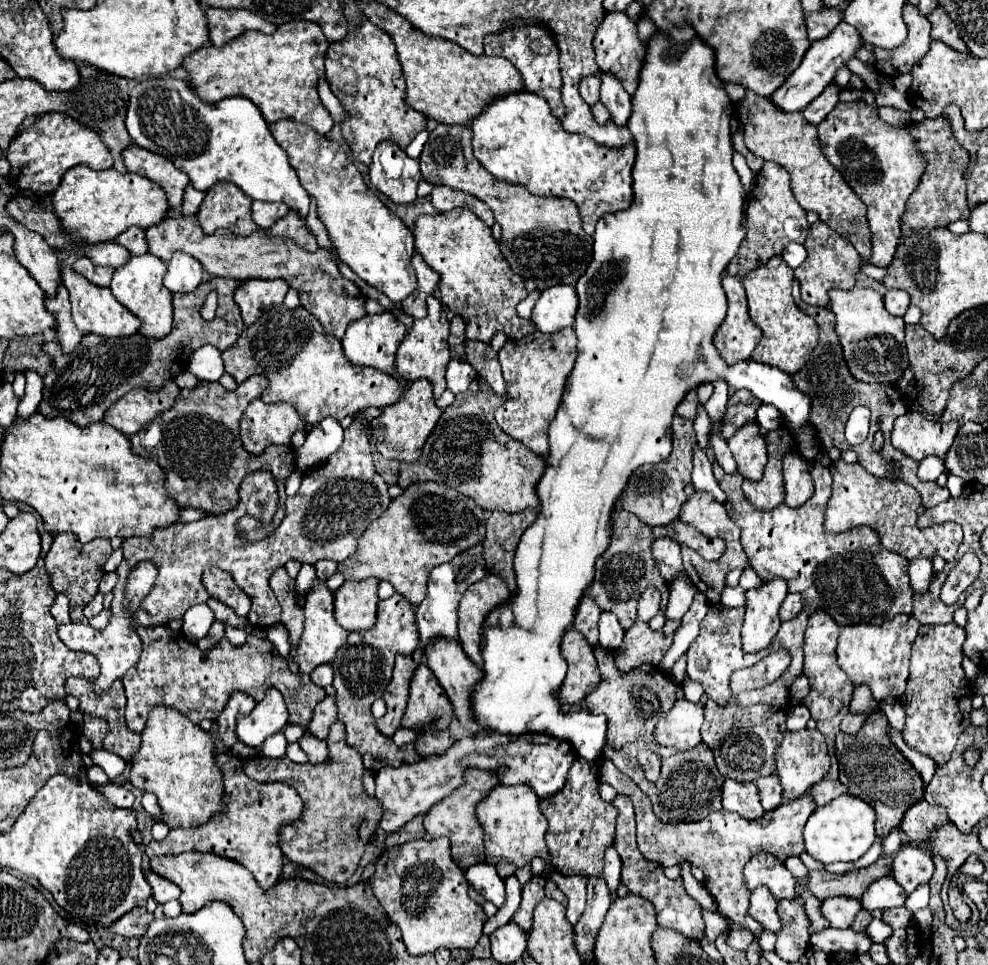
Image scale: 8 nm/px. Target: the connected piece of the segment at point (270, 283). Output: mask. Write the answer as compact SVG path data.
M282 278L276 280L244 280L236 292L234 300L240 306L242 320L246 326L254 324L262 312L268 312L272 306L280 306L288 292L288 284Z

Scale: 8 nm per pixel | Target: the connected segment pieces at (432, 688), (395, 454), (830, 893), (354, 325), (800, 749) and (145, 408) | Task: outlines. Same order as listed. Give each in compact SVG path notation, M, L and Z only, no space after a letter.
M422 662L414 672L414 680L410 682L410 698L402 726L410 730L422 730L430 726L446 730L452 714L454 708L444 688L438 684L434 672Z
M424 378L414 380L406 386L400 400L396 404L390 404L382 410L382 414L368 424L368 436L370 444L384 456L394 458L400 462L416 462L422 454L422 446L434 426L438 424L442 410L432 400L432 384Z
M892 856L880 858L876 864L862 868L862 870L854 870L848 874L830 874L830 872L808 872L808 890L820 898L834 898L834 896L852 896L852 898L860 898L862 892L868 888L870 882L886 876L892 868Z
M382 312L376 316L366 314L364 318L348 324L346 334L342 338L344 356L356 366L372 366L372 368L378 368L382 372L392 372L398 344L404 340L406 332L408 332L406 326L392 312Z
M800 730L800 732L784 732L784 738L776 750L776 776L782 784L784 800L796 800L806 794L830 768L830 756L820 730Z
M170 380L166 386L154 392L144 388L134 388L134 392L128 392L126 396L122 396L106 412L104 422L118 428L126 436L132 436L142 426L158 418L162 412L170 410L178 394L180 394L180 388L176 386L174 380Z

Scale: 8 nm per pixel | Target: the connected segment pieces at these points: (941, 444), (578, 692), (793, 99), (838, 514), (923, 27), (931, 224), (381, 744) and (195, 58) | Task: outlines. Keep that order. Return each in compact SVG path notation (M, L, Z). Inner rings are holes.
M908 410L894 422L892 446L914 460L924 460L926 456L944 460L958 428L958 422L932 422L922 414Z
M570 628L570 632L564 634L560 650L568 662L568 674L558 692L560 702L578 704L600 684L594 650L590 648L582 632L578 632L576 628Z
M840 22L834 32L830 32L826 36L826 40L814 40L812 46L808 48L806 56L802 58L802 64L790 74L790 80L786 80L770 98L772 102L786 110L786 112L794 112L794 110L804 110L816 96L822 94L822 90L834 80L834 72L838 72L838 68L846 66L848 60L852 60L856 56L856 52L862 48L862 36L858 36L856 28Z
M842 460L834 462L830 466L830 472L832 472L832 478L834 478L834 484L832 484L832 496L828 500L828 506L826 506L826 530L830 532L844 532L848 528L854 528L854 526L870 526L878 538L880 538L880 544L882 548L890 550L890 552L896 552L908 560L914 560L918 556L924 556L928 560L932 560L934 556L940 556L944 558L946 562L954 560L956 552L958 552L958 546L962 542L962 528L954 522L942 522L942 524L934 524L930 528L918 528L918 514L916 510L920 508L920 502L922 502L922 496L916 488L900 482L900 480L882 480L882 478L876 478L872 476L870 472L866 472L864 466L860 464L846 464Z
M912 4L904 6L904 22L908 26L908 38L904 44L900 44L894 50L884 48L872 48L876 64L874 68L884 76L886 80L896 78L898 74L908 74L912 66L926 56L930 48L930 22L918 12L918 8L912 8Z
M936 116L932 120L922 120L908 126L908 132L914 134L918 142L918 150L928 160L928 168L916 188L916 192L908 198L906 212L902 216L902 236L908 236L918 228L938 228L948 226L954 220L962 220L970 216L970 208L966 204L966 178L964 172L968 168L968 152L956 142L952 134L952 126L944 116Z
M394 594L388 600L378 604L378 620L376 624L360 634L362 642L356 642L356 632L348 636L348 642L338 650L334 658L334 688L336 688L336 706L338 706L338 720L346 726L346 740L352 748L356 748L364 758L374 762L376 768L392 766L398 768L402 764L414 764L420 756L414 750L414 744L396 746L392 738L382 736L376 728L376 720L370 712L370 706L376 698L382 696L386 690L392 668L394 656L398 652L414 652L420 644L418 640L418 626L414 624L414 608L402 594Z
M298 20L278 26L270 36L248 30L222 48L202 46L186 56L182 68L188 72L186 82L206 104L216 104L230 96L244 96L258 106L268 124L288 118L308 124L318 134L326 134L334 126L334 120L318 96L316 82L324 74L328 44L318 24Z

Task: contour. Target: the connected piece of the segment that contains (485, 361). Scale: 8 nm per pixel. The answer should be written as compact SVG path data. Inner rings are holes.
M466 340L464 352L466 352L468 362L476 368L478 376L488 382L488 386L494 390L494 394L506 396L498 354L492 350L492 346L486 342L478 342L478 340Z

